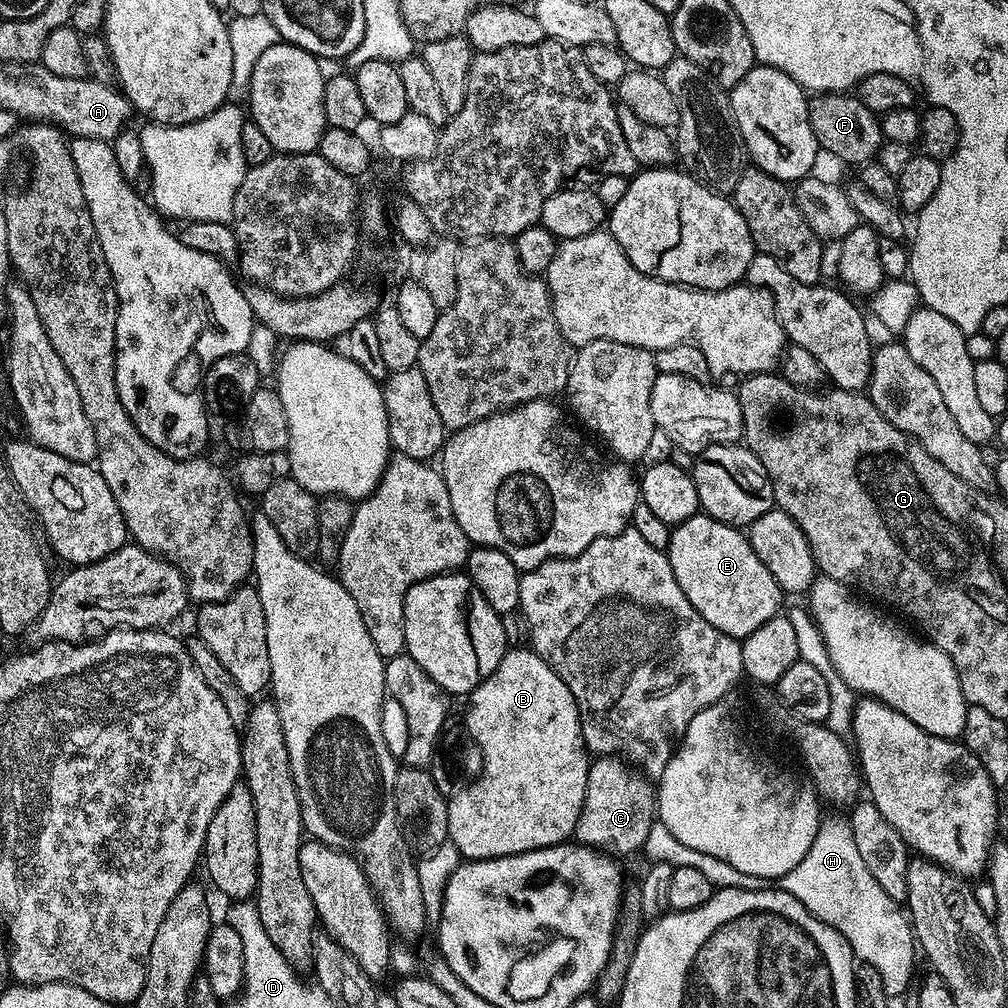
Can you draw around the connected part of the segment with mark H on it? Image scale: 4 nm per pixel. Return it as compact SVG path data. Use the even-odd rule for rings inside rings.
M821 823L818 834L802 862L782 878L782 891L793 896L811 916L833 928L852 947L853 957L875 969L889 998L903 997L912 980L912 963L918 960L918 945L909 917L874 882L866 862L854 846L851 823Z

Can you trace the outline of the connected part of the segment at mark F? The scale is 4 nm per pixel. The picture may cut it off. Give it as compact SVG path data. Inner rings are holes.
M816 94L811 97L808 113L810 126L814 130L814 138L821 149L824 148L832 156L837 156L844 164L863 166L871 164L880 155L880 148L886 143L884 131L880 129L881 117L871 112L859 98L852 94Z

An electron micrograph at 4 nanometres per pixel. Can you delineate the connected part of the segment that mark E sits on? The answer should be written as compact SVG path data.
M697 514L672 528L666 551L674 578L678 578L682 594L690 598L690 606L710 626L722 630L722 634L737 638L749 636L781 611L778 582L766 570L762 558L754 554L752 543L739 527L723 524L707 514Z

